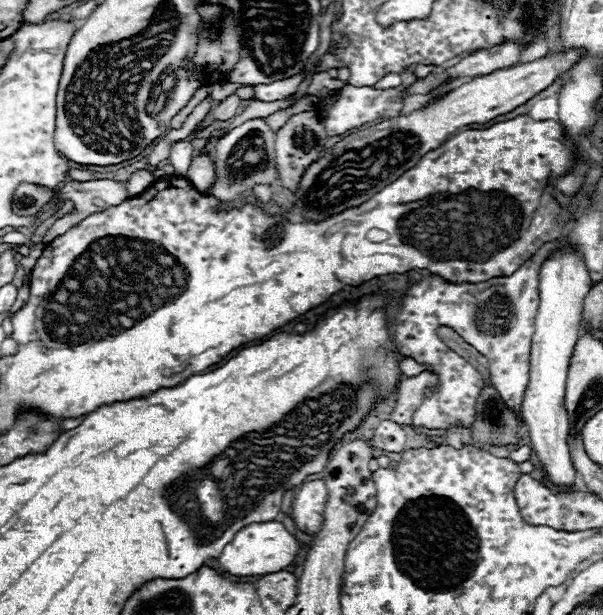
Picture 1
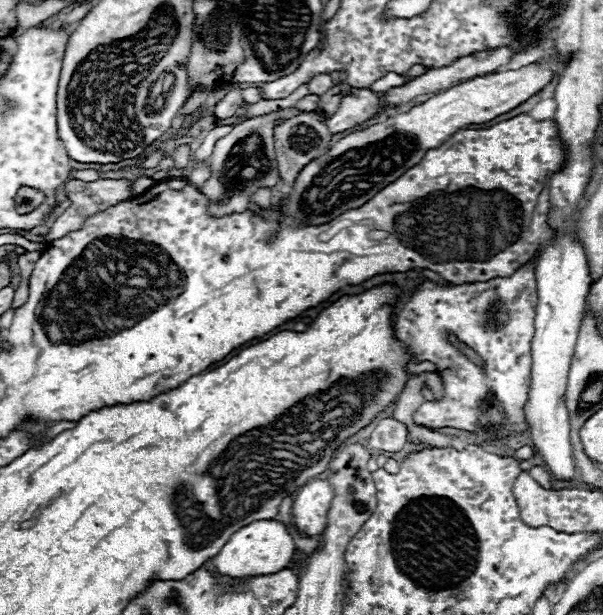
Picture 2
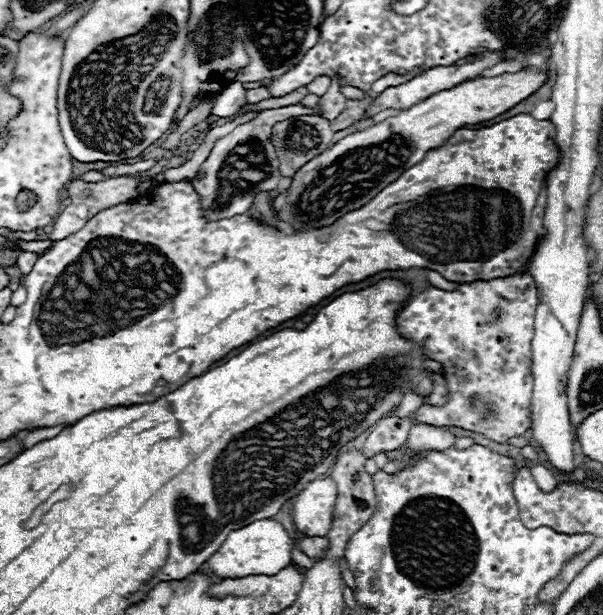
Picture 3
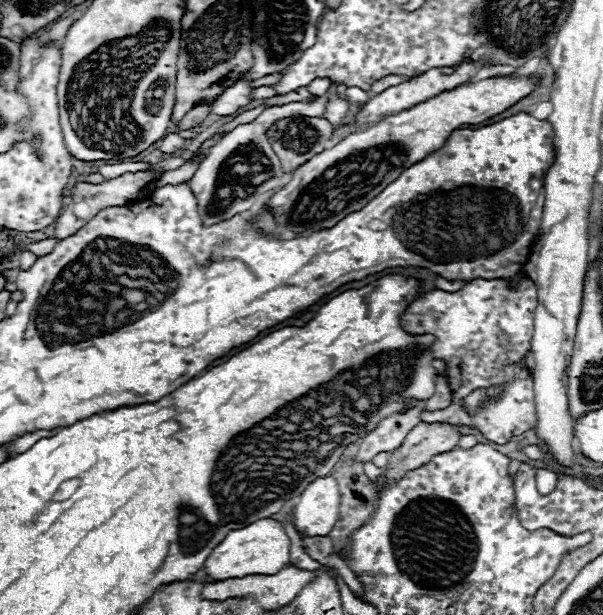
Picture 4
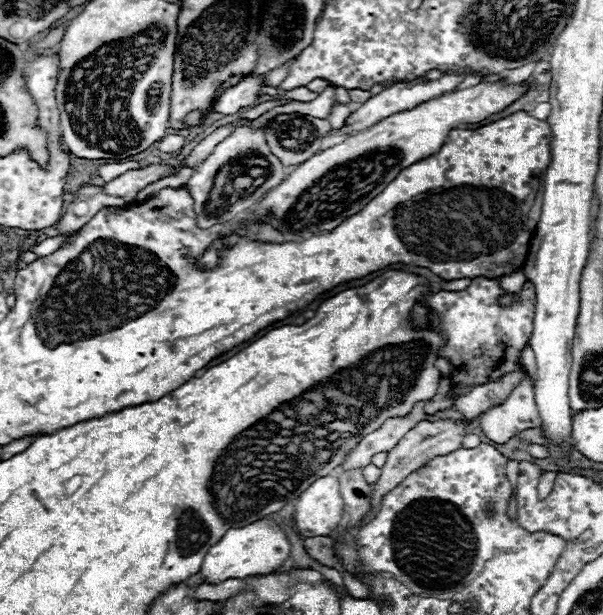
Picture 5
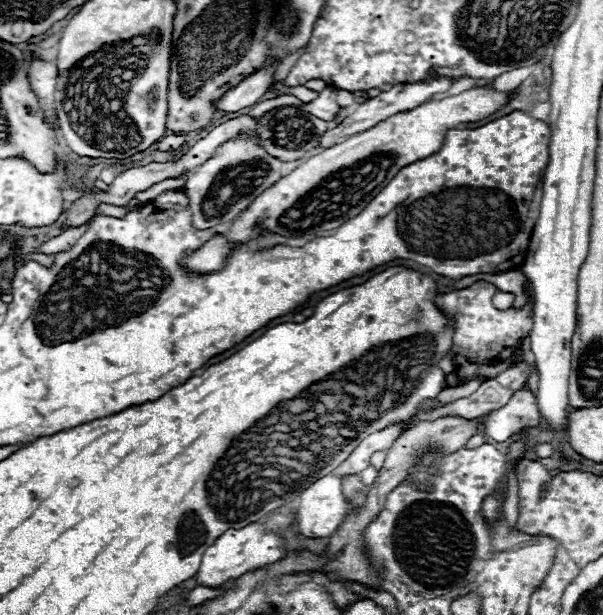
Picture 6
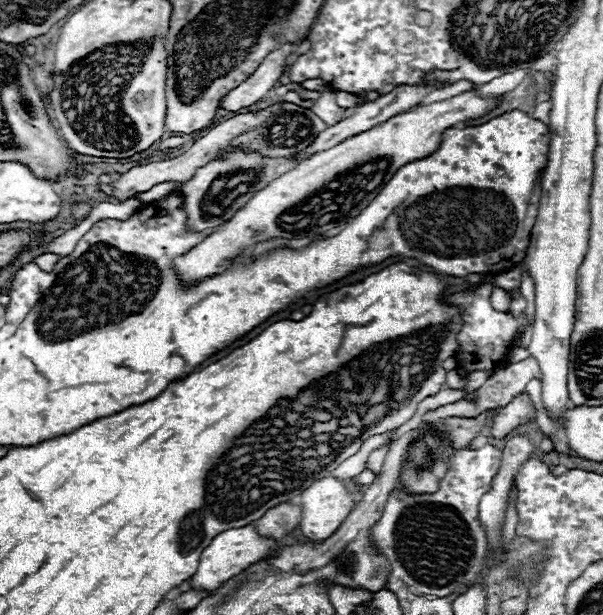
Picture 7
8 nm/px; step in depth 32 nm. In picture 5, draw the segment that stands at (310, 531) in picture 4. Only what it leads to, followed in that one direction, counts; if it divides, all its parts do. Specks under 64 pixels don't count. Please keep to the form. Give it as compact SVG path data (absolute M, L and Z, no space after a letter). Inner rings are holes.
M334 476L312 482L296 502L294 526L304 538L330 536L342 520L340 484Z

